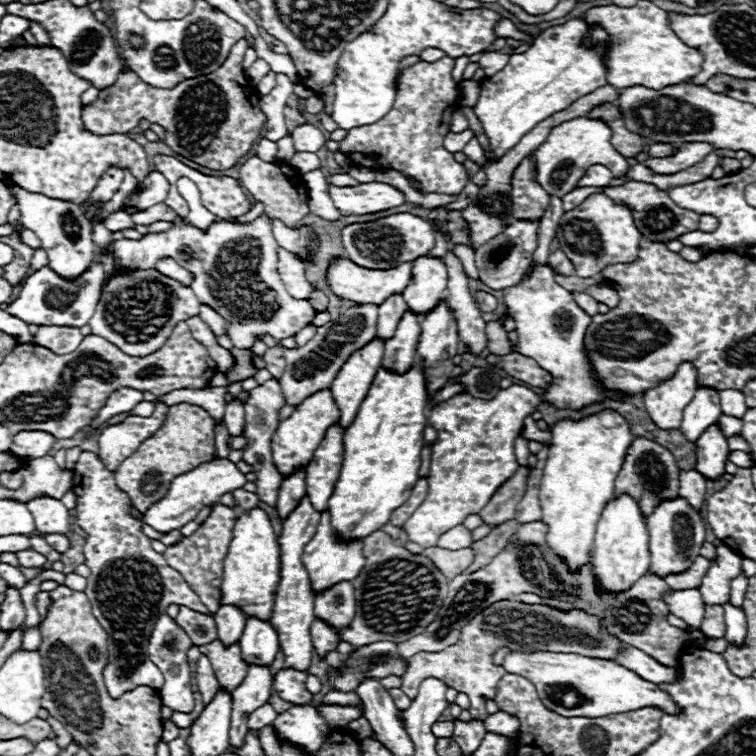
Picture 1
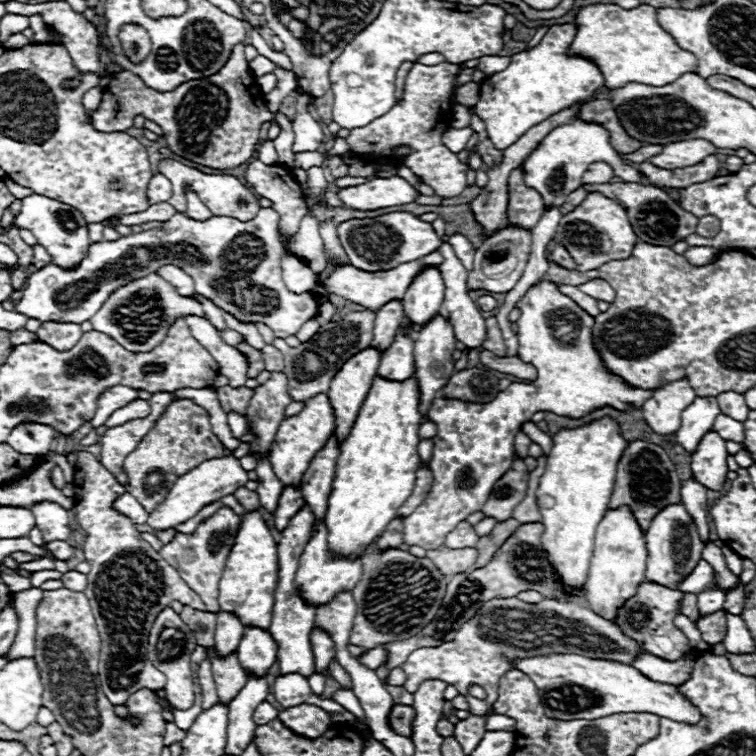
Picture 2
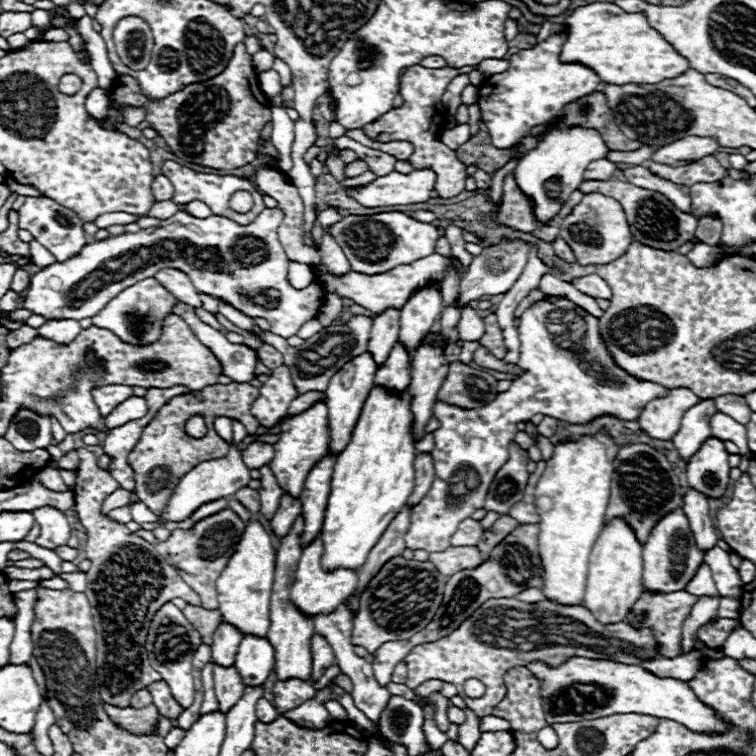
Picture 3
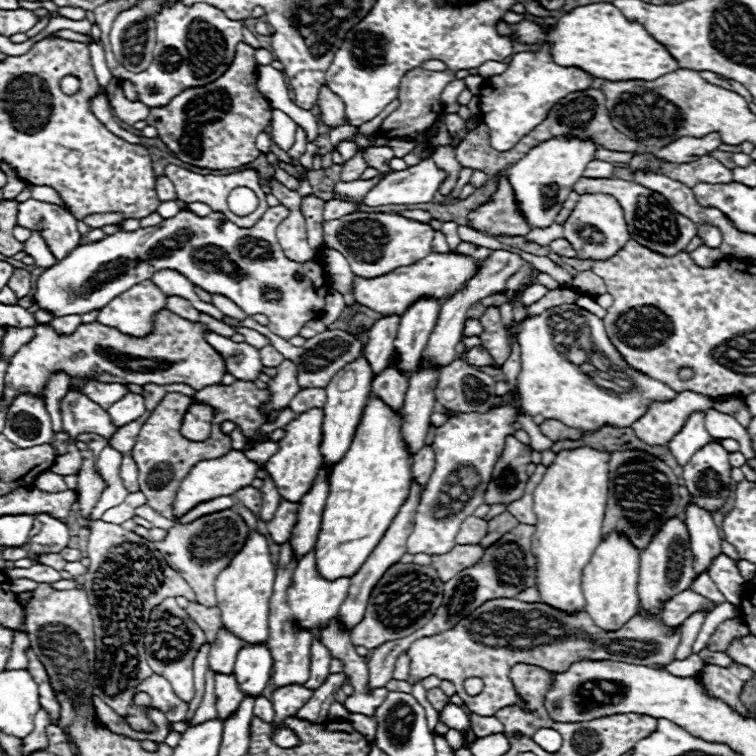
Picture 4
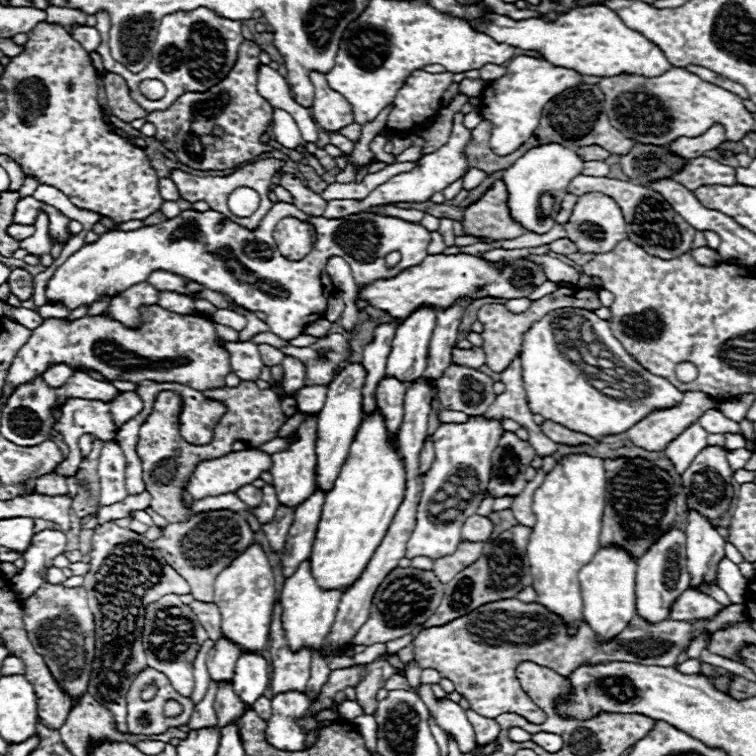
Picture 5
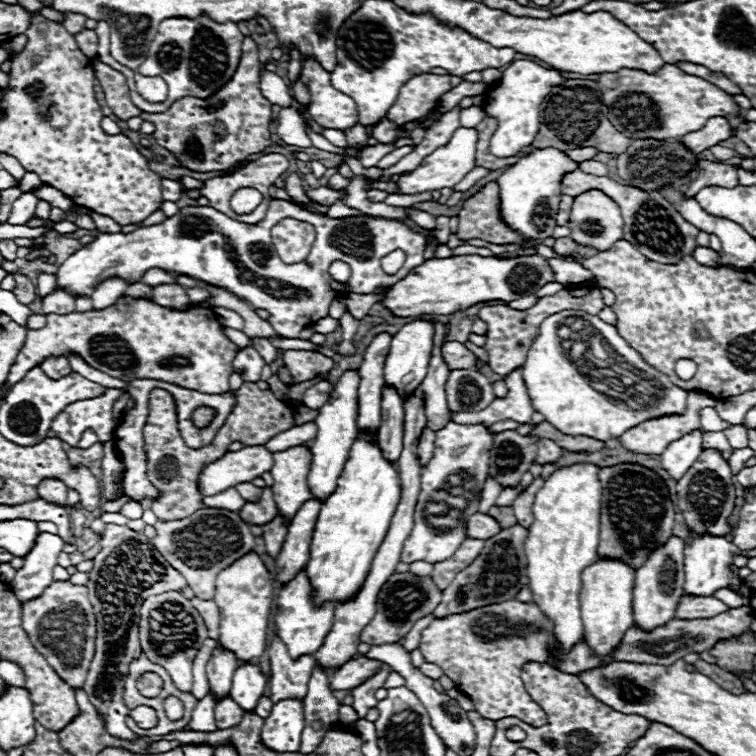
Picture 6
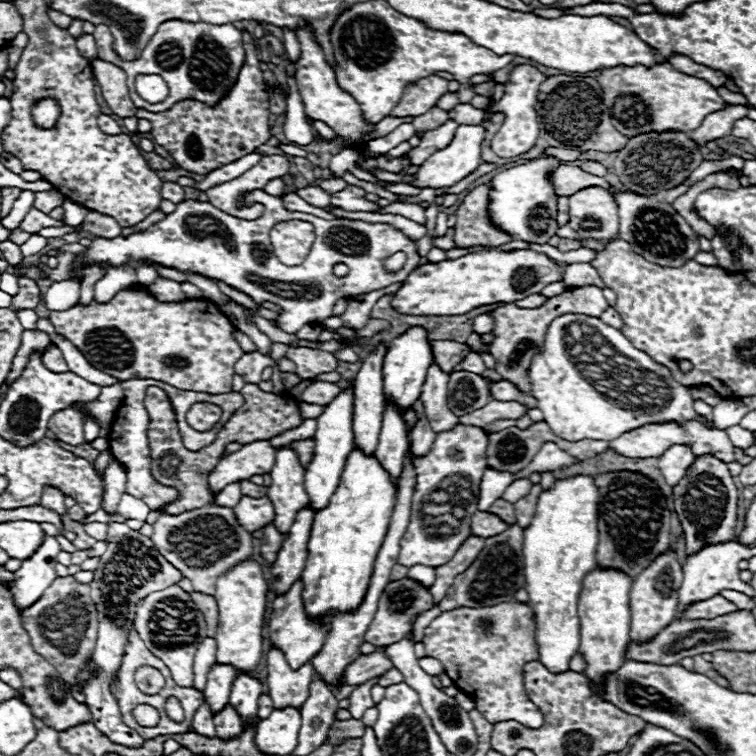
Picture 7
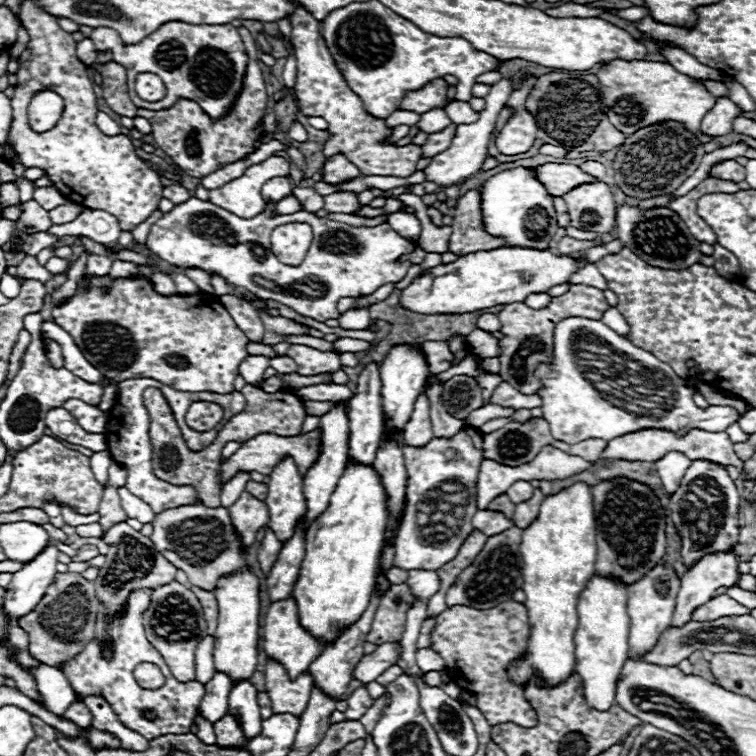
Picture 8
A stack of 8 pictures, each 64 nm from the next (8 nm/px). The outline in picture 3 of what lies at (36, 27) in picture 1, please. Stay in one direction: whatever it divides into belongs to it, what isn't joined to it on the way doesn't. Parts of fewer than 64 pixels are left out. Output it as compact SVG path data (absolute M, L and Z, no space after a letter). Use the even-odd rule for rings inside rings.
M36 9L31 13L32 25L37 27L39 33L46 31L49 25L49 15L46 10Z

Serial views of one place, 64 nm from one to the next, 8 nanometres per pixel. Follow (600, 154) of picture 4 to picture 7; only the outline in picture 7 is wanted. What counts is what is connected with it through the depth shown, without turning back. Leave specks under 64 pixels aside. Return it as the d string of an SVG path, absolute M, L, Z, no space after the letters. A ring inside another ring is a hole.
M546 148L544 154L556 156L556 158L560 158L560 160L578 160L578 156L580 156L580 152L568 150L568 148Z

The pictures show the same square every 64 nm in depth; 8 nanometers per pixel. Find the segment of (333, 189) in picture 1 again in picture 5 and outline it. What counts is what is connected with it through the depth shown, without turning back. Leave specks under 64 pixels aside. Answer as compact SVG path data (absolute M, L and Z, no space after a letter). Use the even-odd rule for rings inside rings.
M462 124L454 126L452 134L450 134L450 140L448 140L448 144L444 144L444 148L438 148L436 152L426 154L414 170L402 172L402 174L390 178L388 182L384 182L382 186L378 186L376 190L372 190L364 198L364 206L378 206L378 204L390 204L390 202L424 202L424 200L430 200L430 196L434 192L442 192L446 186L456 182L460 176L464 176L470 170L468 160L464 156L464 148L470 144L470 140L472 140L472 130L464 128Z

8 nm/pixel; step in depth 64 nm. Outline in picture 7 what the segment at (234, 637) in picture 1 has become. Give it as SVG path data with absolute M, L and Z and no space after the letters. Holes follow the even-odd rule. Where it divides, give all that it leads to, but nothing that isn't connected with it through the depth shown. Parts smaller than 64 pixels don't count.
M214 664L208 674L208 684L204 688L204 698L212 710L212 714L220 712L228 704L230 688L236 678L236 670L232 666Z

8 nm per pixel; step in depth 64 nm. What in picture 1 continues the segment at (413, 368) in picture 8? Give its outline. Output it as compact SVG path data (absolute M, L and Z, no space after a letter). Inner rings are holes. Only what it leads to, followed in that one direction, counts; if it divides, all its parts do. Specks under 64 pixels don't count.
M418 258L412 262L412 278L404 290L408 310L416 314L430 312L446 296L446 266L438 258Z

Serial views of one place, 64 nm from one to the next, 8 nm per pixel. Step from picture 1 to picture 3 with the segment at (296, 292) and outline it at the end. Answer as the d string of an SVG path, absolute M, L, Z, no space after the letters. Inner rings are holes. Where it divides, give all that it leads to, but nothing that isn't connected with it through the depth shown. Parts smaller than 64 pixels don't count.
M290 262L290 268L288 268L288 280L294 288L306 288L310 284L310 280L314 278L312 274L312 268L306 266L306 264L298 264L298 262Z

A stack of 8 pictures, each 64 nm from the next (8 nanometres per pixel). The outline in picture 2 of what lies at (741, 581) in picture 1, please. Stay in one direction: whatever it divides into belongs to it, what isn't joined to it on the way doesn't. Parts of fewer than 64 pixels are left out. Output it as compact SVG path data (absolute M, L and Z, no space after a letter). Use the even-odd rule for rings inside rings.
M740 584L736 590L730 590L726 594L726 602L724 602L722 610L726 614L740 614L742 612L742 604L744 604L744 584Z

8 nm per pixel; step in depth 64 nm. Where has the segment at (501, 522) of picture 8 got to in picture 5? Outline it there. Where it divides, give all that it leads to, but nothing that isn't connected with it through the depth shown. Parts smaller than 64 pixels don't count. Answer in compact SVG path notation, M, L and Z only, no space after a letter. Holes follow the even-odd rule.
M470 516L466 522L464 522L464 528L462 528L462 540L468 540L468 542L484 542L490 538L494 530L494 524L490 522L490 518L484 518L484 516Z

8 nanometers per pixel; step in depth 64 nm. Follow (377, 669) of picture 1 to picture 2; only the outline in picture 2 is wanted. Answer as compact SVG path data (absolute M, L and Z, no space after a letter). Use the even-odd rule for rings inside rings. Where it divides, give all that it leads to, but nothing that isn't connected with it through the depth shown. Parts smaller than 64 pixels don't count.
M376 646L372 650L366 650L360 658L358 658L362 664L366 664L368 668L376 670L384 660L386 660L386 652L384 652L384 646Z

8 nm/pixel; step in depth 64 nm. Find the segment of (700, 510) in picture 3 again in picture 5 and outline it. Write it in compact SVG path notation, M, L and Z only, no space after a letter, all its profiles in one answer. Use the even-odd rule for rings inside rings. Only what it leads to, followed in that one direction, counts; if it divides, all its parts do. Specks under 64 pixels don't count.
M688 512L686 526L686 556L688 556L688 574L690 588L698 588L700 584L716 584L718 564L726 558L724 552L726 540L714 530L708 520L704 520L696 512Z

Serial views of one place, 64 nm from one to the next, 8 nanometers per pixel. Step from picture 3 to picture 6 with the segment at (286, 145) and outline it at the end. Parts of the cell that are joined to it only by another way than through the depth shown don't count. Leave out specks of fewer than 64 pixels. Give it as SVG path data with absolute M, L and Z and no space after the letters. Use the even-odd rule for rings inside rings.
M292 100L290 108L282 108L282 112L276 118L276 134L290 146L308 148L312 146L308 134L306 134L306 114L300 114L304 106L296 100Z

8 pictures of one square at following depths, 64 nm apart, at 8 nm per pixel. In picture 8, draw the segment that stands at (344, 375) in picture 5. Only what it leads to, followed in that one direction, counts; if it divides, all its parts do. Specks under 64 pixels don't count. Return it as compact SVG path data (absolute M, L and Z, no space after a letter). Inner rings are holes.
M342 406L320 416L320 428L322 428L322 438L324 438L322 454L320 454L318 462L304 476L304 498L306 498L304 528L310 528L312 520L316 520L316 516L320 516L320 512L324 512L324 508L328 508L330 496L336 490L336 484L348 464L348 414L342 410Z

